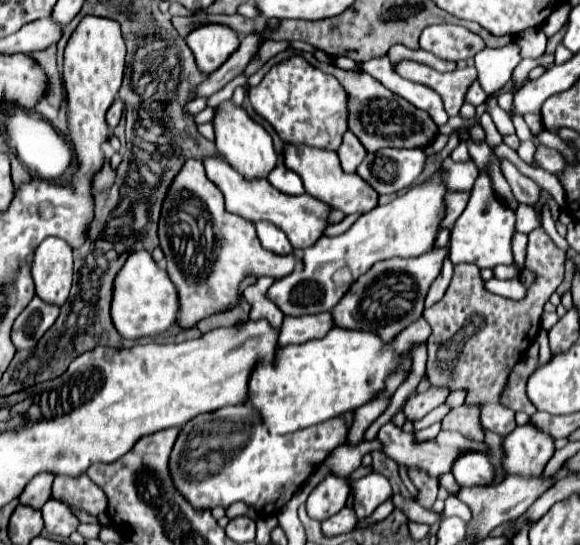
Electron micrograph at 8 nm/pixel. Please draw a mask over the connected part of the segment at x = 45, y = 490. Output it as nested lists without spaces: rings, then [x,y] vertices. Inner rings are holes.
[[[40,472],[38,476],[34,476],[34,480],[24,488],[20,502],[22,504],[30,504],[34,508],[42,508],[44,502],[52,496],[52,482],[54,482],[54,474],[52,472]]]

